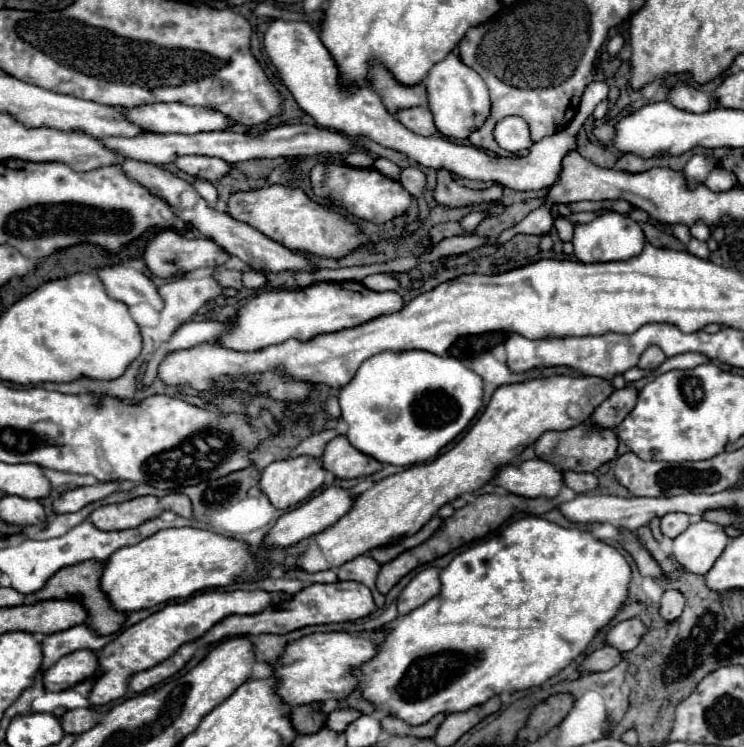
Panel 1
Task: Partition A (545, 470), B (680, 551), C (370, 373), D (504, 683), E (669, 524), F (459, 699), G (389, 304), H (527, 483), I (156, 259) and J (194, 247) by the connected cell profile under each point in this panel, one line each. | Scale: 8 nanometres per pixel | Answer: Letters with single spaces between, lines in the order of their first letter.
A H
B
C
D F
E
G
I J

